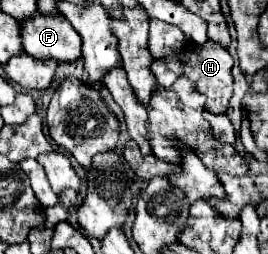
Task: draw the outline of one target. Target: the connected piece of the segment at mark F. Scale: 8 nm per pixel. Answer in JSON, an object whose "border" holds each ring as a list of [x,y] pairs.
{"border":[[[33,17],[33,21],[21,23],[23,49],[33,59],[55,59],[55,61],[77,61],[81,57],[81,37],[65,21],[65,17]]]}

